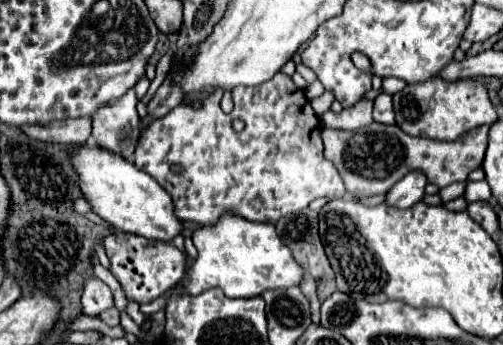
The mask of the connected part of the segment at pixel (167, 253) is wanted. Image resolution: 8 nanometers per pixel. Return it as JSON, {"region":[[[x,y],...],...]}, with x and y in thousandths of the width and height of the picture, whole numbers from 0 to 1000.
{"region":[[[223,672],[207,690],[207,719],[247,719],[247,823],[243,841],[254,870],[274,881],[302,875],[342,841],[370,794],[370,754],[366,736],[346,707],[302,701],[282,684],[250,678],[250,672]]]}

